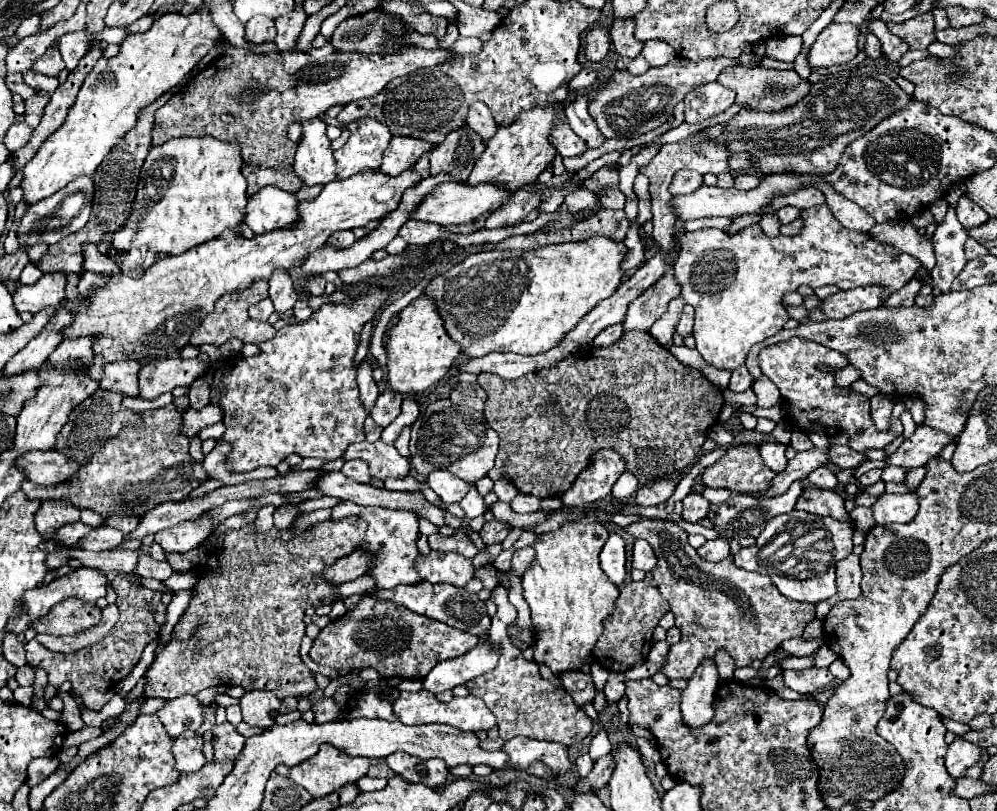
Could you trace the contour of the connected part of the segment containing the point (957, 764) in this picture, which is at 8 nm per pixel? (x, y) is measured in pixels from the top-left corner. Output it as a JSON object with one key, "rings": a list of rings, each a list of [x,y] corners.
{"rings":[[[955,739],[945,755],[945,767],[953,779],[963,779],[965,771],[979,761],[981,749],[963,739]]]}

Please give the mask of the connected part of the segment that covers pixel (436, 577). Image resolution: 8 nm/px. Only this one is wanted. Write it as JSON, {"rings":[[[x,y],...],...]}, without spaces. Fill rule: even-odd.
{"rings":[[[431,551],[429,557],[419,555],[415,569],[429,583],[451,583],[457,587],[463,587],[475,575],[472,559],[443,551]]]}

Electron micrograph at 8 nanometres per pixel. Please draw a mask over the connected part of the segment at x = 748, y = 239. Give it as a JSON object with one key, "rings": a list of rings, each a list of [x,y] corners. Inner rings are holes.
{"rings":[[[827,205],[805,209],[803,229],[795,237],[779,235],[775,239],[769,239],[757,225],[743,229],[739,235],[727,235],[721,229],[699,229],[693,233],[679,231],[675,233],[675,239],[681,245],[679,257],[675,261],[675,277],[681,283],[681,295],[687,299],[689,305],[695,307],[693,337],[697,343],[697,351],[709,365],[729,371],[735,371],[735,367],[745,363],[745,357],[753,345],[771,335],[777,335],[783,329],[783,325],[789,321],[789,315],[785,311],[785,305],[781,303],[781,297],[789,291],[795,291],[799,285],[809,285],[813,289],[835,285],[843,291],[865,285],[879,285],[883,287],[881,301],[887,301],[889,295],[905,287],[921,269],[921,263],[915,257],[873,239],[869,233],[845,229],[833,217]]]}

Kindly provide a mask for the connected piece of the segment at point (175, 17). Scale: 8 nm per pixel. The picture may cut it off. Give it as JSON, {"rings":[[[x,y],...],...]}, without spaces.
{"rings":[[[167,13],[159,17],[147,33],[129,35],[121,43],[119,55],[107,59],[107,65],[105,57],[101,57],[87,75],[65,123],[39,147],[35,159],[23,169],[25,179],[21,187],[25,199],[37,203],[63,189],[75,177],[93,175],[111,147],[135,125],[139,109],[153,103],[189,75],[221,37],[223,33],[213,25],[209,13],[203,13],[203,17]]]}

